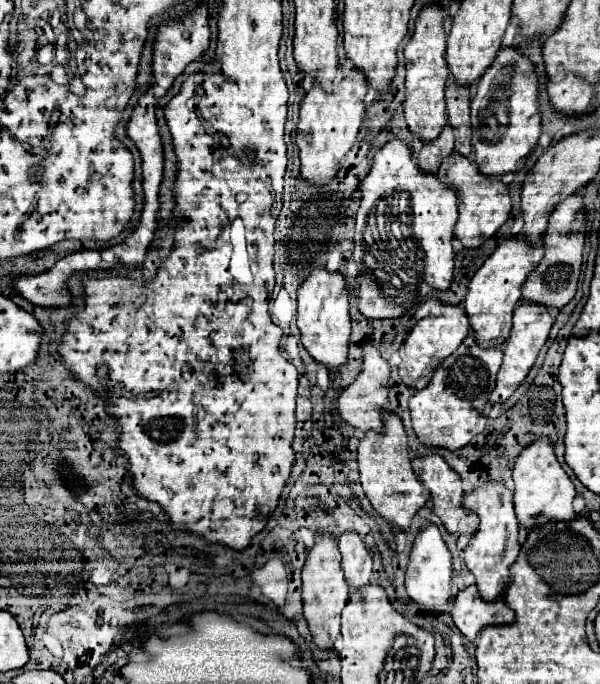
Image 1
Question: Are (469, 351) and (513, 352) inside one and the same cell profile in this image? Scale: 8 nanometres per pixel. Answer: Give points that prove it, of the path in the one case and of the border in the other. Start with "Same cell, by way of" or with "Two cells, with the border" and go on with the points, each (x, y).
Two cells, with the border (493, 405), (490, 402), (489, 397), (492, 393), (492, 390), (496, 387), (497, 373), (503, 362), (502, 346)

